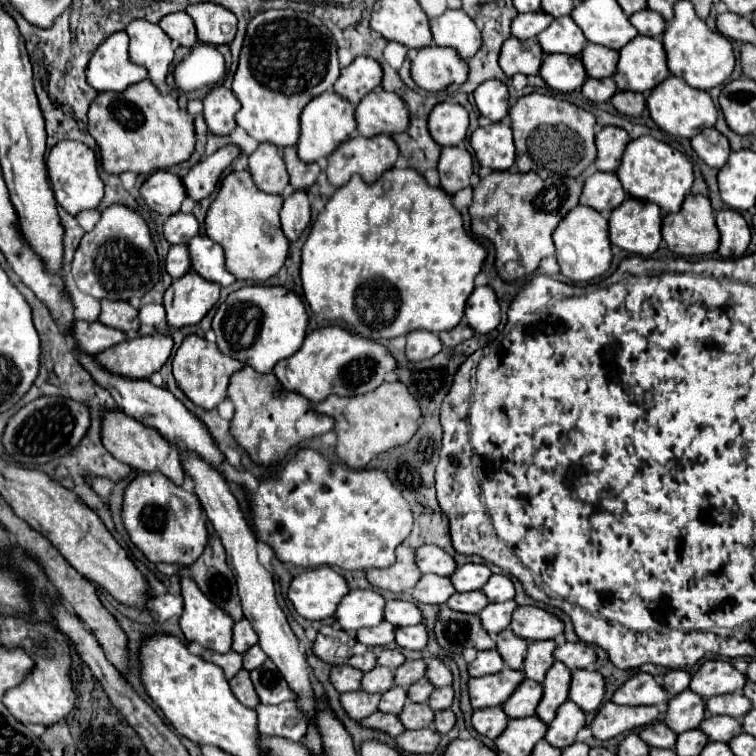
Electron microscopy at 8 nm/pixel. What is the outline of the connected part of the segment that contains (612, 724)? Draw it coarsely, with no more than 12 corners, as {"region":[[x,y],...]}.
{"region":[[603,704],[589,724],[609,740],[659,720],[657,706]]}

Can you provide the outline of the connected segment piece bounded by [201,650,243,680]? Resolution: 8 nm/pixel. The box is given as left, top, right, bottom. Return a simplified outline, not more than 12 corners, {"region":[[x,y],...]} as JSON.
{"region":[[205,650],[207,662],[221,666],[227,680],[241,670],[237,652],[219,654]]}

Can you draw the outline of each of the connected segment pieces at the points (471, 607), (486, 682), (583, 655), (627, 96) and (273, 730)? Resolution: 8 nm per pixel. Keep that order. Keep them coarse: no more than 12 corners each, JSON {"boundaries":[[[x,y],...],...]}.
{"boundaries":[[[455,592],[447,606],[465,614],[479,614],[485,606],[485,594]],[[503,668],[469,678],[473,708],[501,706],[525,676]],[[583,642],[555,648],[555,660],[567,668],[595,666],[595,650]],[[617,92],[611,102],[625,116],[641,116],[645,96]],[[293,700],[259,704],[257,730],[299,742],[307,722]]]}

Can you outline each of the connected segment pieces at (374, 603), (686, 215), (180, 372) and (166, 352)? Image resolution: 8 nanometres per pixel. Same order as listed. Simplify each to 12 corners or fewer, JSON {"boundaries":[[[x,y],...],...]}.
{"boundaries":[[[351,590],[335,620],[353,634],[383,620],[385,600],[375,590]],[[689,194],[663,218],[679,256],[711,254],[719,232],[709,198]],[[187,336],[173,358],[179,388],[201,408],[227,398],[243,364]],[[169,334],[125,340],[95,358],[127,378],[149,378],[173,350]]]}

